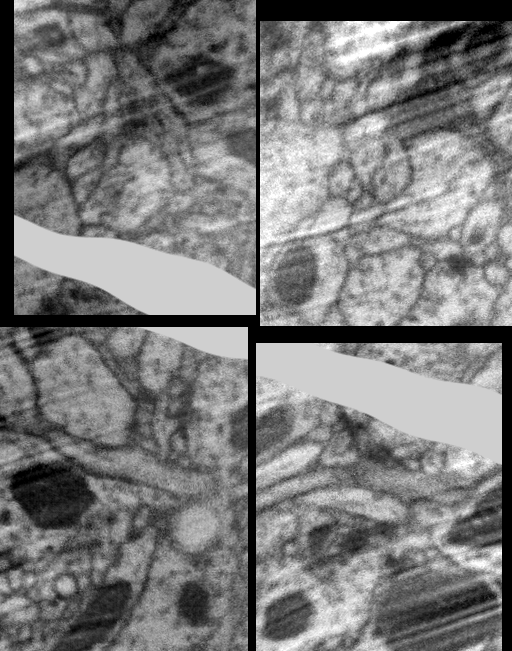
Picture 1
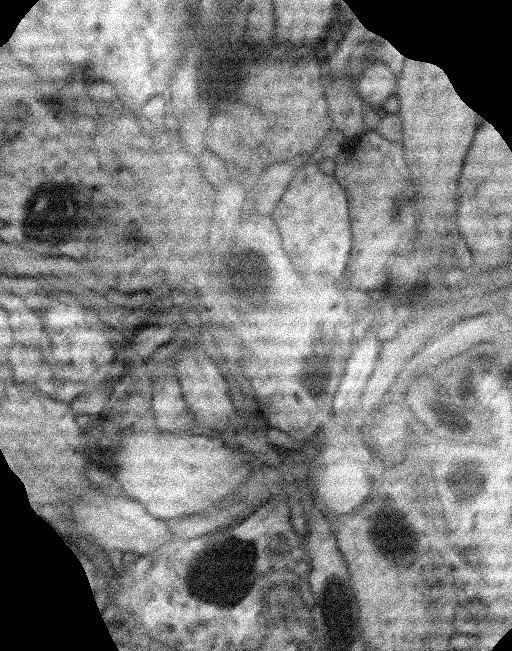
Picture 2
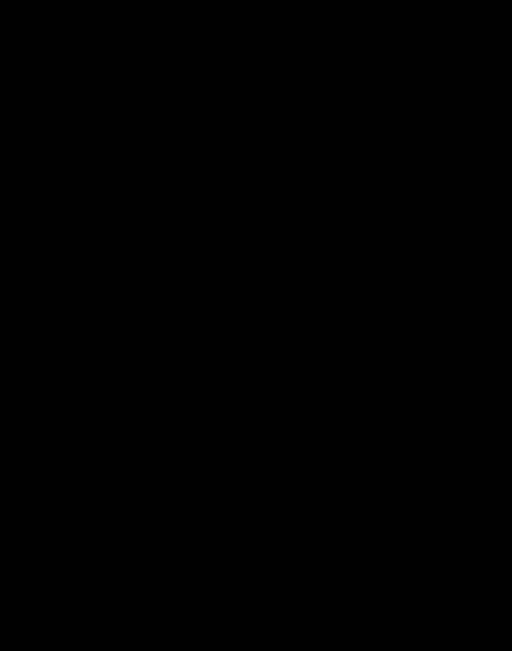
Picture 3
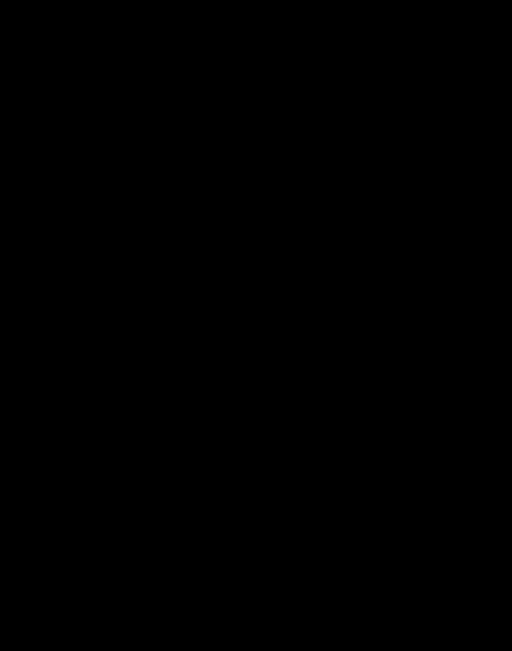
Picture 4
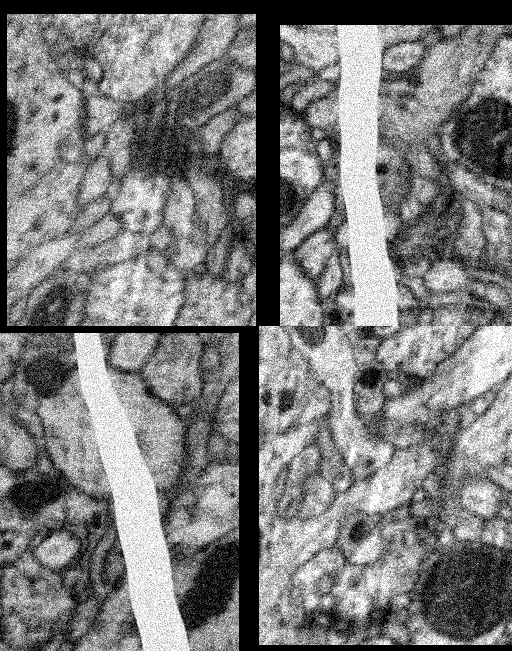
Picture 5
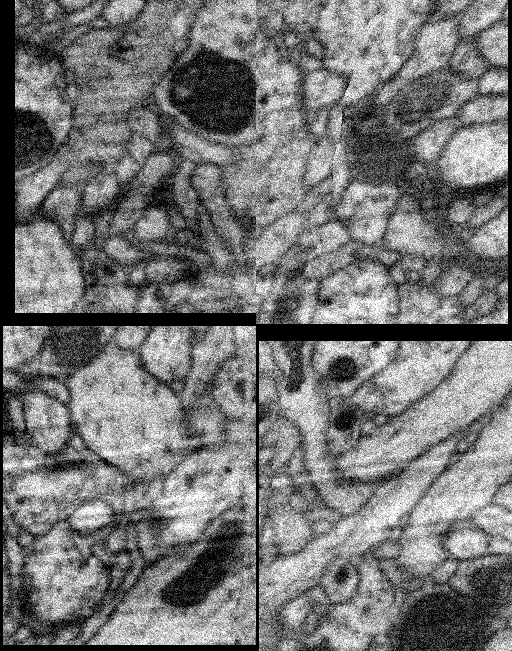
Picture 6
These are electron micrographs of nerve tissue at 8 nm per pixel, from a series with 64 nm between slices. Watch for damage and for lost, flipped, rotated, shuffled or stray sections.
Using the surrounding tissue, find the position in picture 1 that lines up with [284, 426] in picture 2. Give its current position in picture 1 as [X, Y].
[191, 442]

